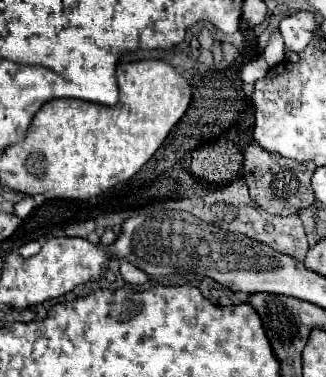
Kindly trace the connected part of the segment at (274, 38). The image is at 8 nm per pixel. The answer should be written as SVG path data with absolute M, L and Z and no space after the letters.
M275 30L275 32L271 34L269 44L267 44L267 48L263 50L263 58L265 58L265 62L267 62L269 66L275 66L275 64L279 64L279 62L285 60L285 46L283 46L281 32L279 32L279 30Z

